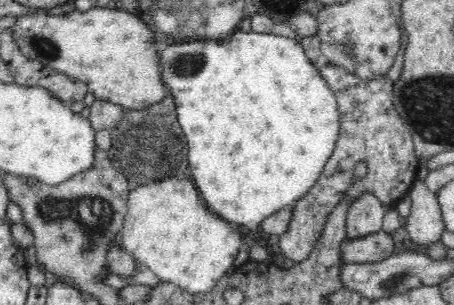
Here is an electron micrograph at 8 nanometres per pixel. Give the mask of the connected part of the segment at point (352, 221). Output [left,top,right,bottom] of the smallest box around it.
[346,194,387,240]

